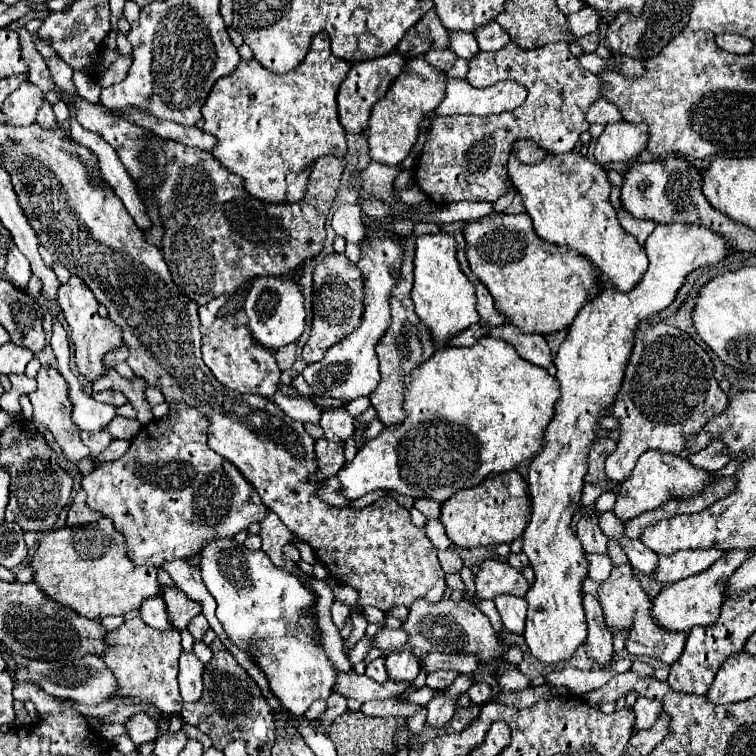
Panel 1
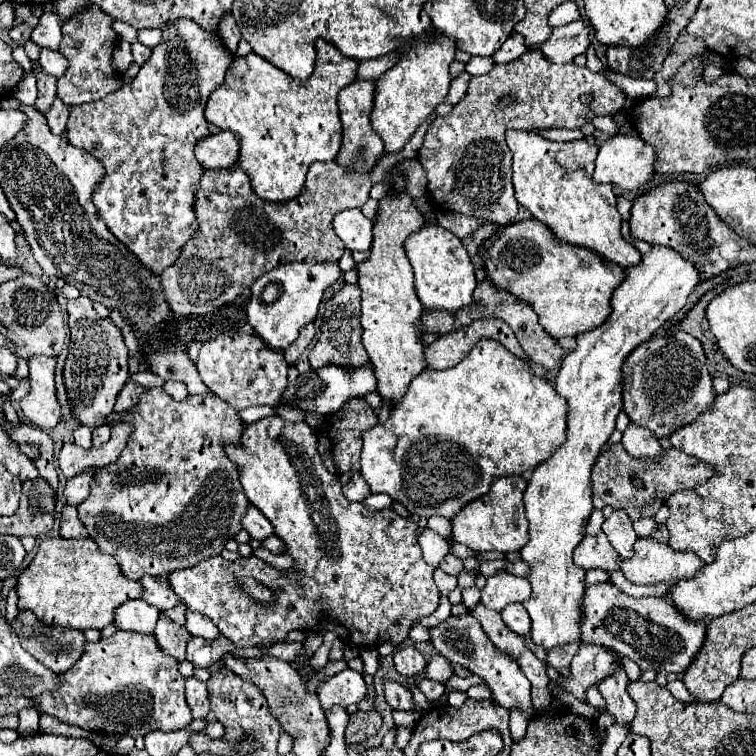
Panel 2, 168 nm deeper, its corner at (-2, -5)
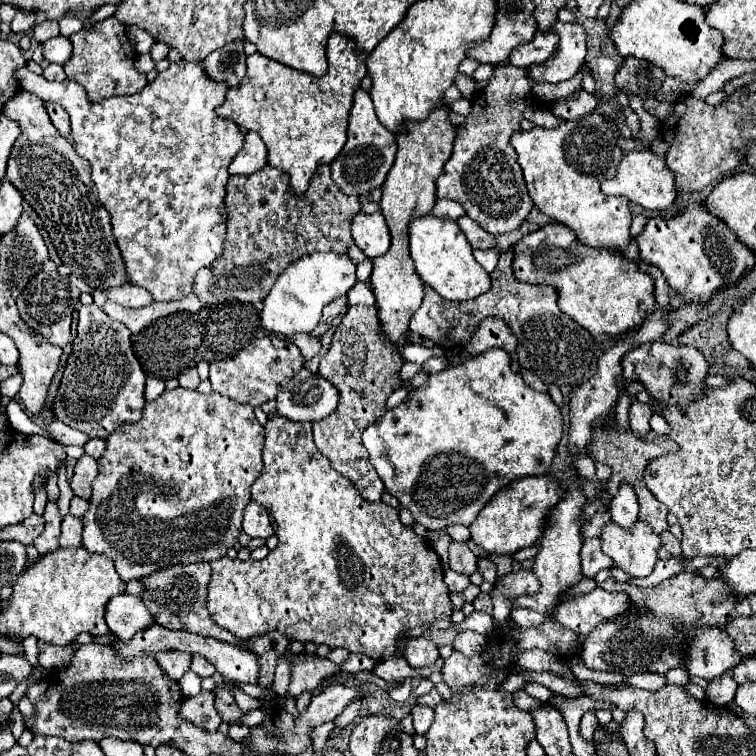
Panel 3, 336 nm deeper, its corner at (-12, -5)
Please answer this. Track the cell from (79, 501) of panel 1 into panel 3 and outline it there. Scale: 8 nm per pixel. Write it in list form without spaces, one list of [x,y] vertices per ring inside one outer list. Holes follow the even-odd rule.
[[[66,515],[66,517],[62,519],[60,547],[78,547],[78,545],[80,545],[80,531],[82,531],[82,521],[80,521],[80,517]]]

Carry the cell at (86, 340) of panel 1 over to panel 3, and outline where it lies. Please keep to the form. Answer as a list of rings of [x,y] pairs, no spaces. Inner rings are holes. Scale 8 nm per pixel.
[[[80,307],[78,335],[72,343],[72,353],[52,405],[52,413],[64,425],[86,433],[90,439],[108,439],[118,425],[136,423],[146,405],[142,365],[132,353],[130,329],[120,321],[110,319],[100,307]]]

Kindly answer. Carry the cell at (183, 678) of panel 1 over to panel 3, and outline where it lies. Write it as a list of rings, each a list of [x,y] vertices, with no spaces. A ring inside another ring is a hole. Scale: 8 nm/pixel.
[[[202,691],[196,697],[186,699],[180,705],[178,713],[182,719],[186,719],[188,723],[192,723],[208,733],[216,733],[222,723],[220,715],[214,709],[214,693],[206,693],[206,691]]]

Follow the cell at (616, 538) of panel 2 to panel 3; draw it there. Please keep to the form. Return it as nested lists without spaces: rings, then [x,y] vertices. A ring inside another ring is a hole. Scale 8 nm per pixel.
[[[620,483],[618,493],[610,501],[610,515],[620,527],[630,527],[638,519],[638,501],[630,483]]]

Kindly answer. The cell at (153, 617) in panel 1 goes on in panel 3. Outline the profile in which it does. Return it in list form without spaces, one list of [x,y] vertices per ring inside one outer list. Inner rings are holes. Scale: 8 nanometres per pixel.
[[[126,593],[116,595],[108,601],[104,619],[108,629],[122,641],[128,641],[140,629],[154,625],[148,609],[144,609],[142,599],[136,595],[126,595]]]

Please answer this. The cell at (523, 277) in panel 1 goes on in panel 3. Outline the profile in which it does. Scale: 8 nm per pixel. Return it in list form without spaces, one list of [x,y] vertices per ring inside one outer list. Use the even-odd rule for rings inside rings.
[[[550,223],[538,229],[536,233],[526,235],[520,243],[514,245],[514,273],[516,279],[526,283],[548,283],[558,289],[558,305],[562,313],[570,315],[578,325],[588,329],[594,337],[596,335],[608,335],[616,337],[622,333],[628,333],[632,329],[638,329],[648,313],[652,313],[656,305],[654,297],[654,279],[640,271],[638,263],[632,259],[620,255],[618,251],[610,251],[606,247],[588,247],[576,241],[576,235],[572,229],[560,223]]]

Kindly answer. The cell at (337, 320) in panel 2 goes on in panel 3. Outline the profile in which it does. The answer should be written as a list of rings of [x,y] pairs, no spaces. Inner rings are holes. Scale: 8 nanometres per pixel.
[[[370,307],[348,309],[332,337],[330,349],[320,359],[320,375],[338,389],[340,401],[330,417],[312,423],[314,441],[318,451],[328,457],[338,473],[348,477],[358,487],[362,499],[368,503],[382,501],[384,483],[368,461],[368,453],[360,437],[368,425],[372,425],[380,415],[386,413],[386,399],[402,385],[402,363],[404,361],[400,349],[380,333],[378,313]]]

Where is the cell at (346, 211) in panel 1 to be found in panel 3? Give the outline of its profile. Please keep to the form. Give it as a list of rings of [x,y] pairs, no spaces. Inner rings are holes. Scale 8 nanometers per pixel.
[[[380,211],[364,215],[358,213],[352,219],[352,239],[370,259],[384,255],[390,249],[390,233]]]

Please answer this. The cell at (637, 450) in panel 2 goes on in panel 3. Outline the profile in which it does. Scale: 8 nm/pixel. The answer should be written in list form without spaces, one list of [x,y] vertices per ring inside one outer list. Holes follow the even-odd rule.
[[[632,401],[630,409],[628,409],[628,421],[630,421],[630,427],[632,431],[636,431],[636,435],[644,435],[650,431],[650,407],[646,403],[640,403],[640,401]]]

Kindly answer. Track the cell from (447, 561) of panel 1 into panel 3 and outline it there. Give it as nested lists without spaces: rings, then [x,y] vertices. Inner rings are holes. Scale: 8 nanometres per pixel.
[[[466,543],[450,545],[450,569],[464,575],[472,575],[476,571],[476,555],[468,549]]]

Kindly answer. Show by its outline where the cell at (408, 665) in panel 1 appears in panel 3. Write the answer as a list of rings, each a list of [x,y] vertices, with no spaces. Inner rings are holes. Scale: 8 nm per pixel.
[[[410,637],[406,639],[404,657],[410,663],[410,667],[420,669],[420,667],[430,667],[440,655],[436,643],[430,637]]]

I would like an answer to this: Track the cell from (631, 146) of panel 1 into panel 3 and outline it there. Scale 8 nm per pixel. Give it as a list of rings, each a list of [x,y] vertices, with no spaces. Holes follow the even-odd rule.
[[[642,149],[642,151],[630,151],[624,153],[616,177],[610,181],[604,181],[602,191],[606,195],[624,195],[628,197],[632,203],[642,205],[644,209],[650,211],[664,211],[670,209],[678,197],[678,189],[674,183],[674,173],[668,169],[666,159],[658,157],[654,151],[650,149]]]

